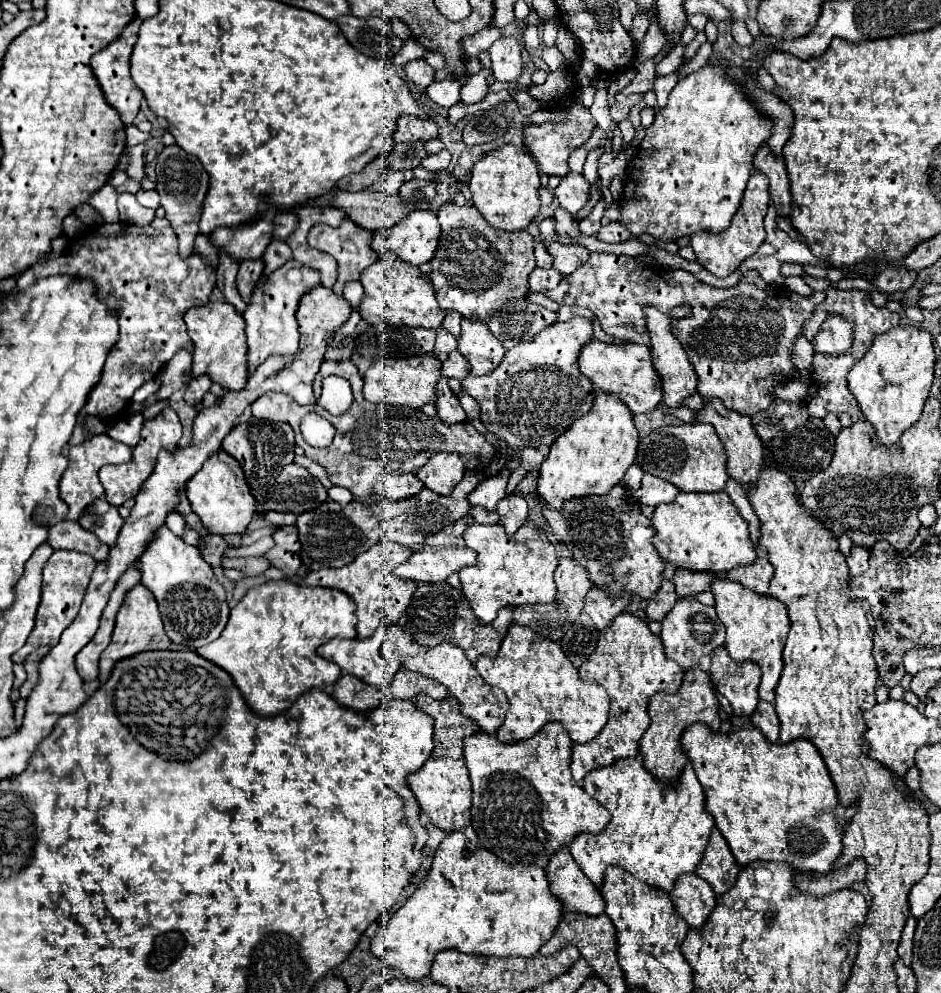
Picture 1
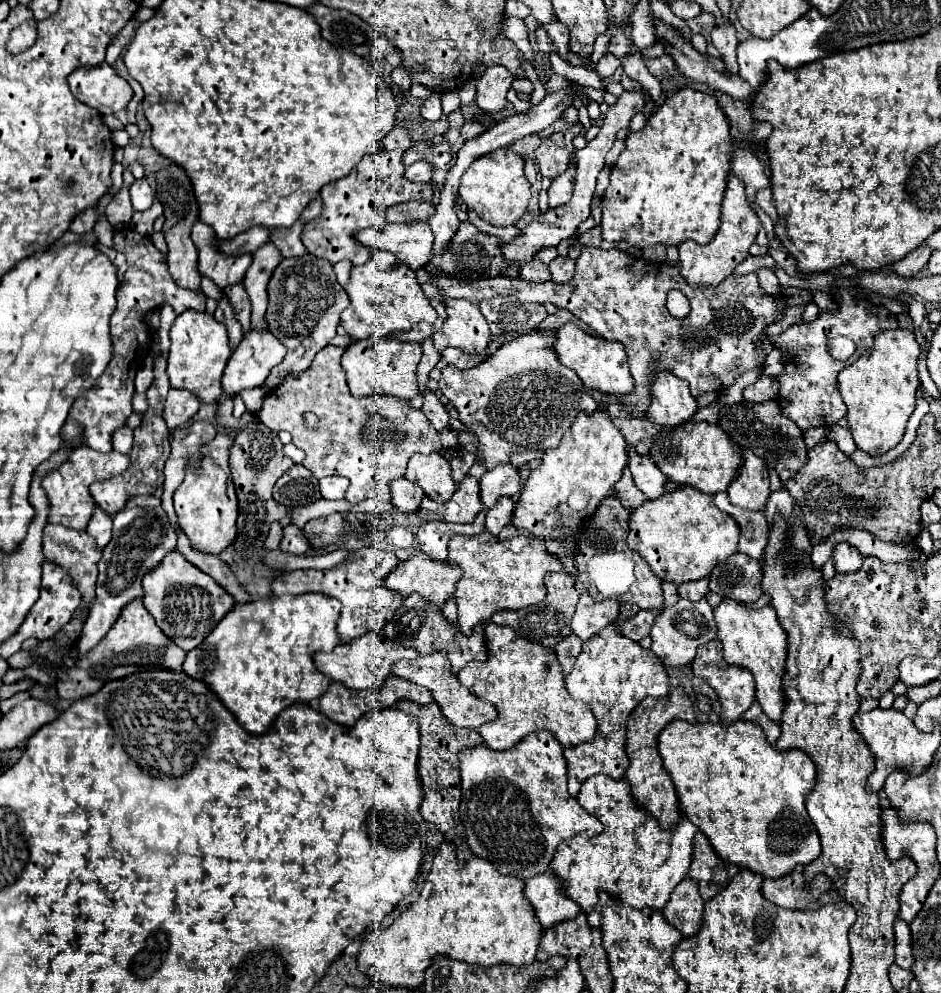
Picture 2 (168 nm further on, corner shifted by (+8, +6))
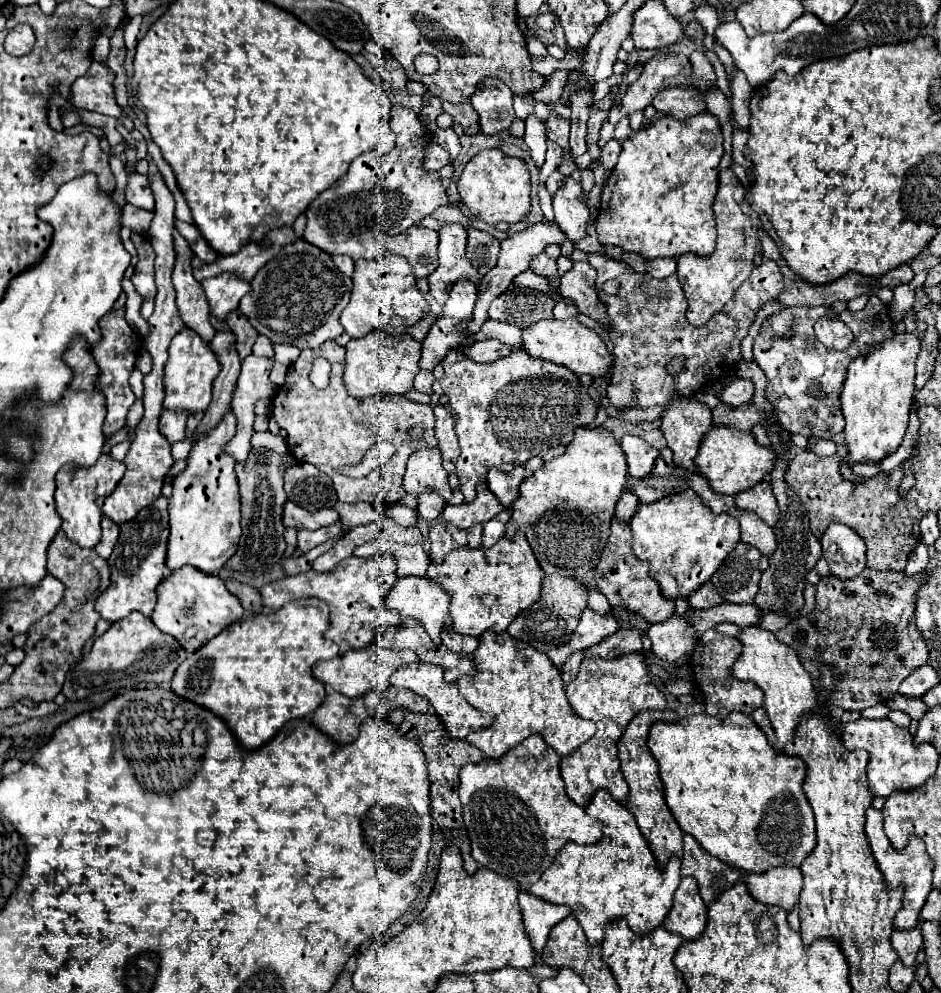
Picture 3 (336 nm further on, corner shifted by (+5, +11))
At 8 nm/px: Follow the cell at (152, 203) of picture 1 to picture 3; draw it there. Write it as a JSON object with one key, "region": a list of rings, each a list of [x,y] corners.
{"region":[[[138,172],[128,176],[128,186],[126,186],[126,202],[134,204],[144,210],[154,210],[154,196],[150,190],[148,176],[142,176]]]}

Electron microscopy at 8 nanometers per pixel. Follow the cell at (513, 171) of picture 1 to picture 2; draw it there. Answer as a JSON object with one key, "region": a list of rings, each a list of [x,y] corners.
{"region":[[[511,149],[491,151],[481,159],[473,161],[459,185],[459,195],[467,205],[467,209],[475,211],[483,221],[495,227],[507,227],[517,223],[531,199],[531,191],[529,191],[529,183],[525,179],[523,167],[525,167],[525,159],[513,153]]]}

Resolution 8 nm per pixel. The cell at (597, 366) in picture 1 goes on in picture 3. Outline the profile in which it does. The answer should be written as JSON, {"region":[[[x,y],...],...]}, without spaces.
{"region":[[[576,318],[568,320],[540,320],[522,330],[522,348],[532,358],[542,358],[560,366],[570,368],[574,374],[604,376],[612,366],[612,356],[606,350],[602,338],[588,326],[580,324]]]}

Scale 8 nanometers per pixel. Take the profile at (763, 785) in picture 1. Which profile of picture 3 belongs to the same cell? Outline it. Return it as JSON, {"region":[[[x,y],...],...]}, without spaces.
{"region":[[[732,712],[726,718],[694,714],[680,722],[654,722],[646,744],[658,762],[664,800],[678,826],[724,864],[748,874],[776,866],[800,866],[816,846],[814,812],[802,790],[804,762],[776,752],[750,716],[742,712]]]}

